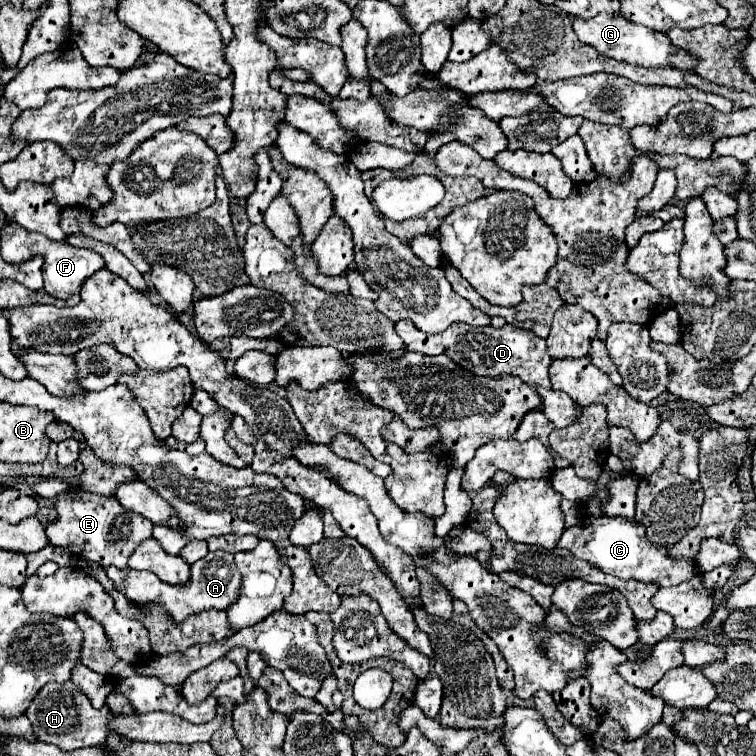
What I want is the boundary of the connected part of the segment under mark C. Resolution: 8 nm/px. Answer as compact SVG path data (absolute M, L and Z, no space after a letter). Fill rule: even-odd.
M595 517L589 521L581 521L563 533L557 547L569 549L577 559L589 561L591 565L599 567L603 573L615 575L619 579L653 581L659 587L671 587L689 581L697 573L697 567L693 563L675 561L667 557L665 547L657 547L649 543L645 535L645 527L625 517ZM641 541L643 541L643 549L641 549Z

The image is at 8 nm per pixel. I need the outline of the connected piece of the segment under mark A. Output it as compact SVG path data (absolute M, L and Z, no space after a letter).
M209 551L203 559L191 565L191 581L189 587L169 587L169 583L163 583L149 571L133 571L133 569L117 569L109 567L107 577L113 581L115 589L121 591L127 601L143 607L147 603L159 603L163 609L169 613L171 621L181 623L189 615L207 611L207 609L217 609L217 611L227 611L237 599L239 599L239 587L241 587L241 573L235 567L233 555L227 551Z

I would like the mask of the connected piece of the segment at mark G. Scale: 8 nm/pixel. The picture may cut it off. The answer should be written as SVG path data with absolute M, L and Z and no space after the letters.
M599 13L593 19L579 19L573 17L573 31L575 35L589 47L593 47L599 55L603 57L611 57L611 59L619 59L631 65L641 65L641 67L677 67L681 71L693 71L693 67L697 63L693 63L691 55L677 55L677 51L673 51L669 39L665 39L663 33L657 33L653 29L647 29L643 25L631 23L627 17L623 17L621 13Z

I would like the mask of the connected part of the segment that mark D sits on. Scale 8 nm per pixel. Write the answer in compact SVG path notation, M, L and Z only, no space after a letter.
M401 319L397 321L397 335L407 343L409 351L419 351L423 355L447 355L453 363L469 369L481 377L499 377L499 375L515 375L527 385L535 387L551 387L547 369L551 365L551 357L547 353L545 339L537 337L533 331L517 329L513 325L505 325L503 329L495 327L469 327L467 323L453 323L453 327L445 329L443 333L431 335L417 331L413 321Z

